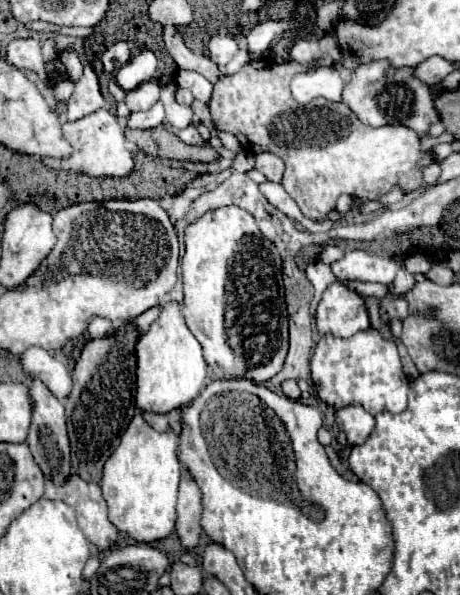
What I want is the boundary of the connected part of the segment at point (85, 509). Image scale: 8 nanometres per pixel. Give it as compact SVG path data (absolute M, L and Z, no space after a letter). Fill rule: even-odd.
M73 474L65 484L45 484L45 498L63 500L77 512L79 528L99 550L107 550L115 544L119 530L107 518L107 502L101 496L101 488L95 482L85 482Z

